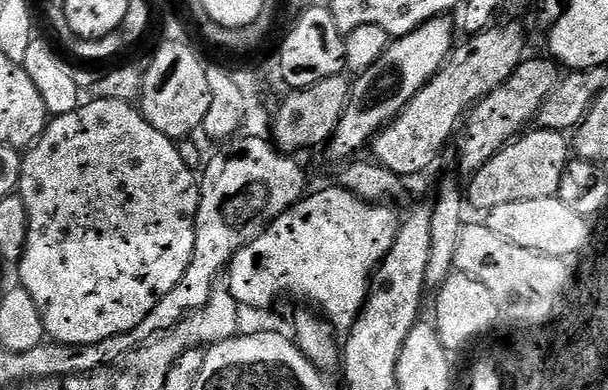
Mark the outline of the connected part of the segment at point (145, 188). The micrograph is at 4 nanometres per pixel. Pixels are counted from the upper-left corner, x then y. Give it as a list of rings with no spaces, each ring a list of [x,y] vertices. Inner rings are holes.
[[[93,99],[79,104],[76,111],[68,111],[68,115],[53,118],[42,132],[42,138],[25,150],[22,159],[22,174],[16,190],[28,211],[28,235],[26,246],[22,252],[22,260],[17,262],[18,277],[21,288],[32,295],[32,303],[40,311],[40,319],[46,328],[46,337],[65,345],[87,345],[100,343],[100,339],[109,339],[111,335],[120,335],[124,331],[132,331],[180,283],[184,271],[188,271],[188,263],[192,259],[192,247],[196,243],[196,215],[198,214],[198,194],[200,181],[195,170],[184,163],[181,148],[171,138],[156,131],[152,123],[146,121],[141,108],[129,101],[116,99]]]

